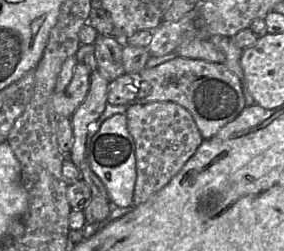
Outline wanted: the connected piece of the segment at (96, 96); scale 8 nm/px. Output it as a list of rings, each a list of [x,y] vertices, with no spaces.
[[[98,70],[90,75],[90,87],[84,101],[72,114],[73,146],[70,160],[78,168],[86,159],[86,136],[88,125],[95,122],[103,113],[108,94],[109,81]]]

